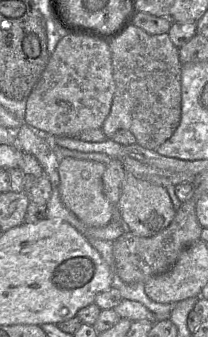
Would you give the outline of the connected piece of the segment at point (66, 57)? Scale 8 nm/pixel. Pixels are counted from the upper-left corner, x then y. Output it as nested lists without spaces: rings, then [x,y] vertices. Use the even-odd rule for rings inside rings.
[[[67,34],[57,43],[41,77],[25,99],[23,122],[38,133],[57,137],[77,137],[86,130],[101,129],[111,110],[115,90],[110,44]]]

